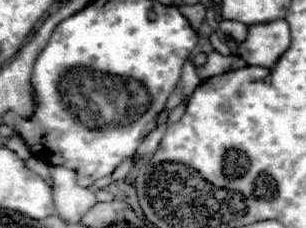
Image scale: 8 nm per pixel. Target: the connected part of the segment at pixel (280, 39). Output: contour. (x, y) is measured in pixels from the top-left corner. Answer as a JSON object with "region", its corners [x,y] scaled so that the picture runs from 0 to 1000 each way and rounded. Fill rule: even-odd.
{"region":[[[912,83],[866,110],[820,110],[807,171],[775,215],[807,285],[892,303],[892,285],[944,215],[944,197],[944,110],[938,92]]]}

